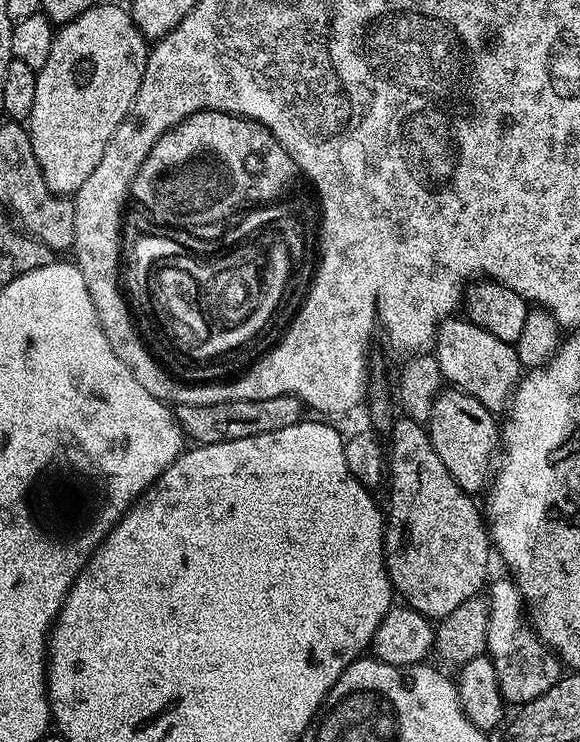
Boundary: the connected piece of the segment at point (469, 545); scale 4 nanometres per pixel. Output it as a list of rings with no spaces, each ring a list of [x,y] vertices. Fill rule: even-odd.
[[[402,416],[397,423],[393,423],[391,432],[392,452],[390,448],[388,460],[392,493],[388,496],[389,508],[386,508],[384,551],[390,554],[394,588],[407,607],[429,618],[443,618],[454,614],[462,602],[481,595],[480,587],[488,576],[488,559],[493,559],[494,548],[481,509],[472,501],[475,499],[464,492],[462,486],[458,486],[450,470],[442,466],[442,458],[435,453],[427,429],[412,417]]]

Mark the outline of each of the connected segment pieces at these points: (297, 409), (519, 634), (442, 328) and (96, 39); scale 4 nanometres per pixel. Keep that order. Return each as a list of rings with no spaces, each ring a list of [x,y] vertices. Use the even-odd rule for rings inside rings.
[[[279,396],[278,398],[262,398],[261,400],[210,402],[206,406],[177,404],[174,408],[174,415],[189,441],[195,442],[197,445],[217,444],[218,442],[234,442],[238,438],[254,438],[258,434],[270,434],[270,430],[286,430],[286,426],[294,426],[305,419],[306,405],[296,396]]]
[[[511,579],[500,580],[490,595],[490,627],[486,634],[486,654],[494,662],[500,693],[509,705],[523,706],[534,698],[546,694],[550,686],[560,681],[562,661],[536,634],[535,628],[526,619],[520,591]],[[520,604],[521,608],[520,609]],[[561,668],[561,669],[560,669]]]
[[[467,318],[456,319],[441,320],[436,330],[434,353],[441,374],[448,379],[451,387],[478,398],[482,406],[493,410],[503,409],[522,375],[515,347],[494,338],[494,334],[482,330]]]
[[[98,2],[53,35],[50,58],[46,58],[46,66],[39,68],[36,74],[34,106],[28,115],[26,127],[42,178],[56,195],[68,198],[79,190],[82,182],[90,178],[94,166],[102,162],[102,154],[106,154],[106,146],[116,131],[128,119],[138,86],[142,84],[150,51],[149,41],[144,41],[143,34],[132,21],[132,13],[127,7]]]

